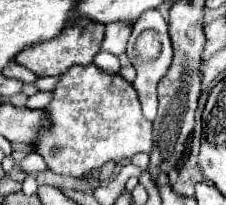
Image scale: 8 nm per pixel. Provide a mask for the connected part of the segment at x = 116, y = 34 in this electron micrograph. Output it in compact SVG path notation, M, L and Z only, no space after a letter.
M109 24L109 26L105 28L105 40L103 40L103 44L101 44L101 50L111 52L111 54L115 54L115 56L125 54L129 34L131 34L131 28L129 28L129 26Z

